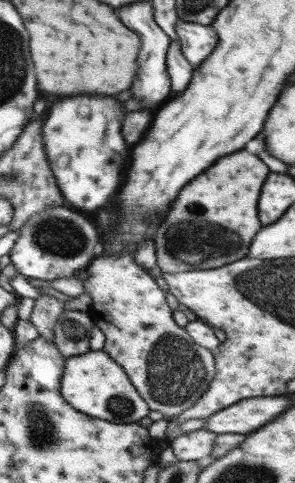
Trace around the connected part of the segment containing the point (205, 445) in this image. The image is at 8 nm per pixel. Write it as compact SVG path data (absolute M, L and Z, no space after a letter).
M200 428L174 436L167 446L173 451L174 460L195 461L211 455L217 436L214 432Z

